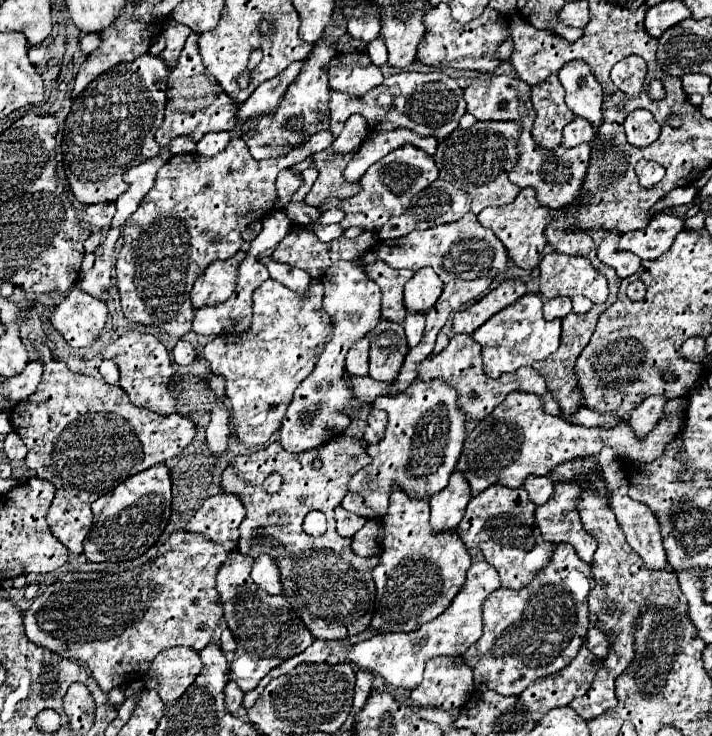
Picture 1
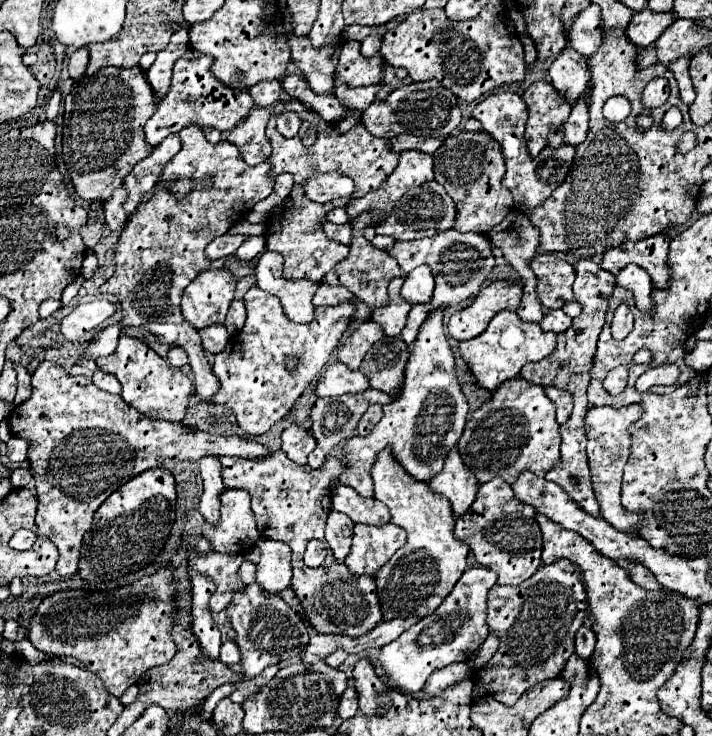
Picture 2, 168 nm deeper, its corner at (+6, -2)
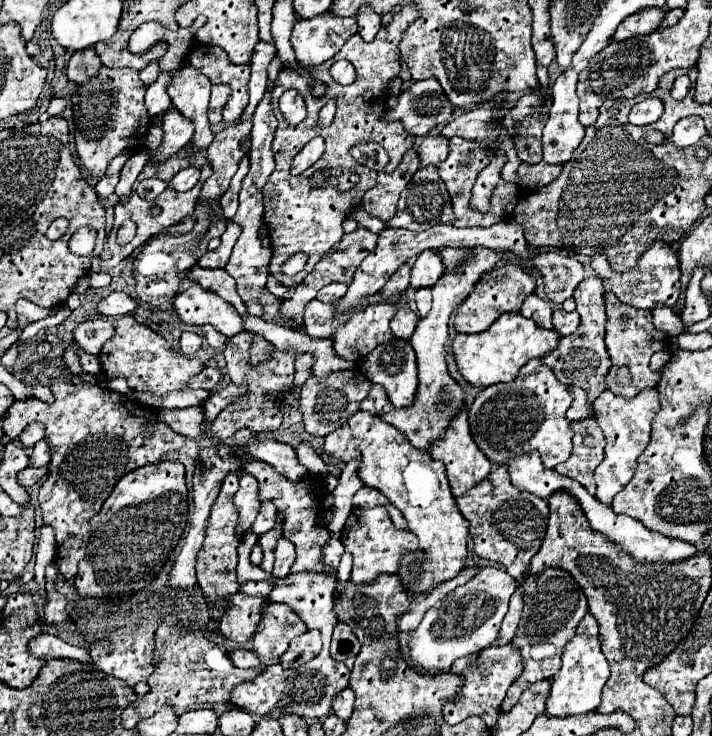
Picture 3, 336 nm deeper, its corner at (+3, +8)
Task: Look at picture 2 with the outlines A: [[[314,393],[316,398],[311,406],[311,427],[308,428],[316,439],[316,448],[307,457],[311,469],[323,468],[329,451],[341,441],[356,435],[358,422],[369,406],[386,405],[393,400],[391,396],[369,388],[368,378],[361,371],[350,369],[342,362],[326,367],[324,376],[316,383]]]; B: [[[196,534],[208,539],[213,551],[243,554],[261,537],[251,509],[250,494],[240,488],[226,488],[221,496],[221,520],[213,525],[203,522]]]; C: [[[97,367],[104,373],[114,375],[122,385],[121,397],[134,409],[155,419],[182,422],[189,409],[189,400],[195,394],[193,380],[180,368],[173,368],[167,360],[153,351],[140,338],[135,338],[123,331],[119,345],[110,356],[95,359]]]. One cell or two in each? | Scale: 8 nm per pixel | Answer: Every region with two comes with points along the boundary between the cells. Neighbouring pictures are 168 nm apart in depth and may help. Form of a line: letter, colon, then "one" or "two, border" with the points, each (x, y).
A: two, border (368, 389), (357, 393), (335, 395), (333, 397), (316, 397)
B: one
C: one

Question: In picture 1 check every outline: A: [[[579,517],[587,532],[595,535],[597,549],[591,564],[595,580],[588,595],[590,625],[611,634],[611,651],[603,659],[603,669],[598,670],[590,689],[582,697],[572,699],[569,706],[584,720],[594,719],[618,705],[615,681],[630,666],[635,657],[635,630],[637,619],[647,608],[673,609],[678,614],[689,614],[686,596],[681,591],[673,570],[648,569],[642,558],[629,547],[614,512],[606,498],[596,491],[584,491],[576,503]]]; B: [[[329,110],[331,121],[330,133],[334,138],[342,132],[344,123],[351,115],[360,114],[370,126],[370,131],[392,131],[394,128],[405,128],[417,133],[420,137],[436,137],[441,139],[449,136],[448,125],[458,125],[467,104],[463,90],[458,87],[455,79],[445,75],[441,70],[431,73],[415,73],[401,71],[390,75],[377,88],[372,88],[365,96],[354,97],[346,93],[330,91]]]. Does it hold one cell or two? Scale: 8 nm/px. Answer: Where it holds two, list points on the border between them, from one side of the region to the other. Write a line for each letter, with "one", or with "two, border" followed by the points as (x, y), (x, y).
A: one
B: one

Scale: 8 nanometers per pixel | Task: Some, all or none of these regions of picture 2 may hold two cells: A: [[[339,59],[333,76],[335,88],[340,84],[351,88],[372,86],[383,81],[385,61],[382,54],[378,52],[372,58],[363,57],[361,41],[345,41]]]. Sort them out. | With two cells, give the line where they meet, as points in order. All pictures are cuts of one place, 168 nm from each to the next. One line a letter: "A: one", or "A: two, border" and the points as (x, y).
A: one

